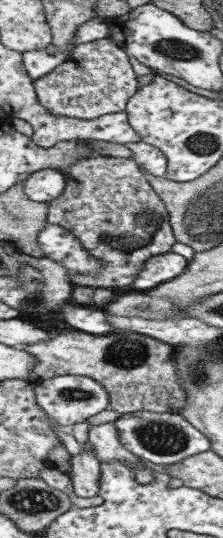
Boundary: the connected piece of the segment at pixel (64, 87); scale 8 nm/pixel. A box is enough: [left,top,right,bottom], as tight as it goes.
[33,37,139,119]

